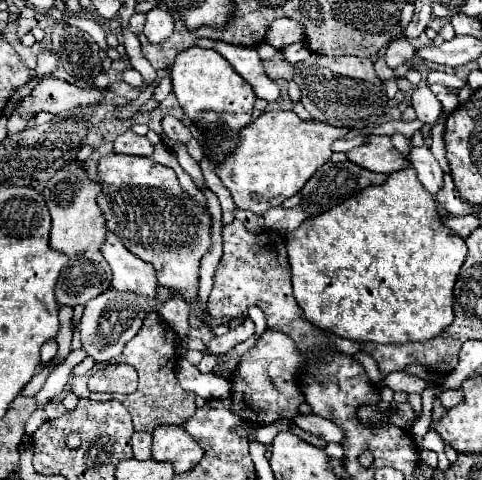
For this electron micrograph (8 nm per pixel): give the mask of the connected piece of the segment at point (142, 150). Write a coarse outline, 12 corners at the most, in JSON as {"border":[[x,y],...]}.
{"border":[[124,132],[114,140],[116,154],[152,156],[148,138]]}

